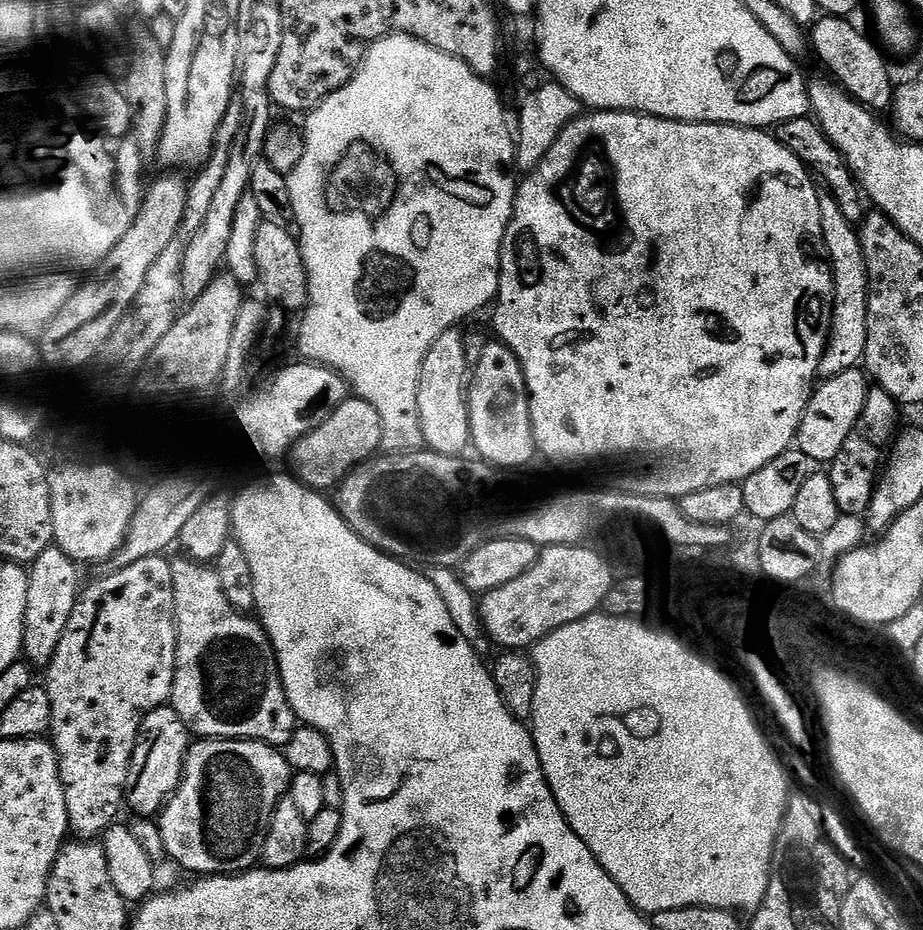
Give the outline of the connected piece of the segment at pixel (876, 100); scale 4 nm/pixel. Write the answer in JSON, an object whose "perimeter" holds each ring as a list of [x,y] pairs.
{"perimeter":[[[821,15],[810,28],[811,51],[828,67],[827,75],[861,106],[877,114],[887,113],[892,107],[894,91],[894,79],[888,69],[889,57],[871,35],[863,36],[852,22],[842,16]]]}

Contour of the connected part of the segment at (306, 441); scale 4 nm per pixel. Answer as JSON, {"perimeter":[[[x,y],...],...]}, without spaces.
{"perimeter":[[[371,399],[345,400],[338,410],[322,426],[318,426],[310,434],[306,434],[296,443],[290,453],[292,460],[291,471],[301,484],[317,490],[335,489],[340,481],[352,469],[365,460],[371,460],[381,451],[380,439],[382,438],[382,422],[380,409],[372,405]]]}

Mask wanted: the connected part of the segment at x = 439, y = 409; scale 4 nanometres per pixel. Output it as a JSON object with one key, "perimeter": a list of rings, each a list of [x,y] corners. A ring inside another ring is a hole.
{"perimeter":[[[459,327],[451,328],[442,333],[430,346],[426,358],[422,362],[422,374],[418,382],[418,417],[421,418],[420,434],[423,443],[429,449],[443,456],[460,456],[469,451],[472,431],[468,421],[468,402],[466,389],[470,383],[470,365],[466,362],[465,333]]]}

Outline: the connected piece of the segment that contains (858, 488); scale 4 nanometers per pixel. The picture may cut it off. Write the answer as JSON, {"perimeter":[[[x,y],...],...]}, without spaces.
{"perimeter":[[[879,386],[869,387],[862,418],[858,418],[854,430],[850,430],[846,442],[842,442],[838,458],[834,458],[827,469],[830,482],[834,486],[834,502],[838,502],[843,515],[863,517],[867,513],[874,498],[876,482],[880,479],[888,453],[891,452],[898,429],[901,427],[900,412],[901,405],[897,404],[889,392]]]}

